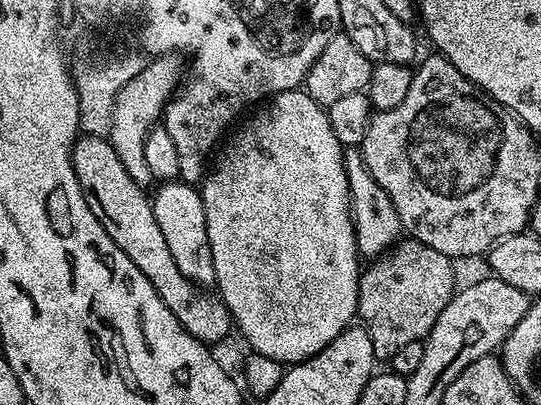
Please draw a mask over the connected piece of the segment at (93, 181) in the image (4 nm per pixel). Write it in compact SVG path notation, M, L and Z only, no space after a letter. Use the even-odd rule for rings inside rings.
M79 136L72 151L74 174L84 190L84 199L88 199L88 207L96 219L100 219L100 227L112 235L112 243L144 271L148 283L156 287L156 295L164 299L164 307L176 315L178 322L183 325L197 341L215 343L222 341L232 333L232 318L221 297L201 297L201 292L184 275L180 275L180 267L176 267L176 259L172 259L172 251L168 251L168 242L160 232L160 223L156 223L154 206L143 186L137 185L124 171L124 163L120 163L120 155L110 146L105 136Z

